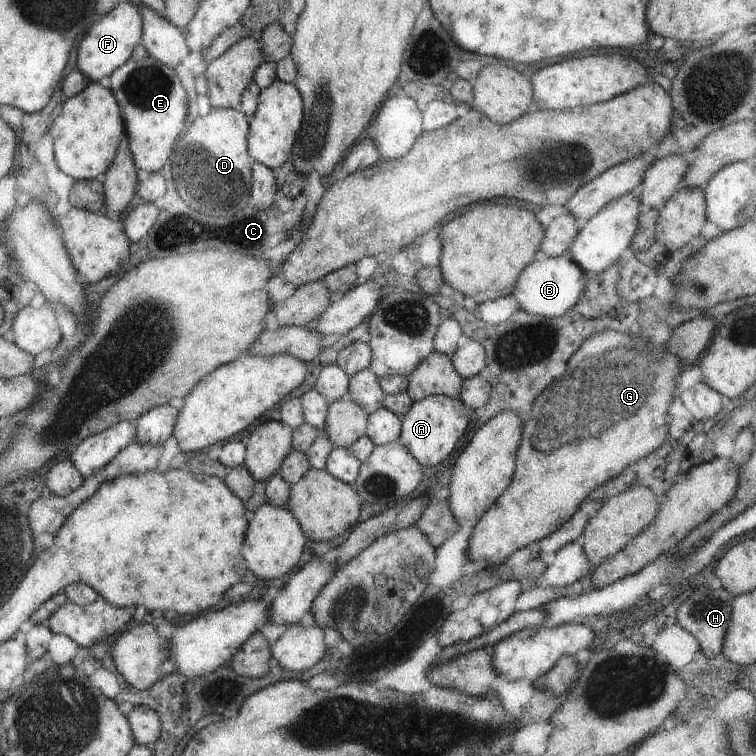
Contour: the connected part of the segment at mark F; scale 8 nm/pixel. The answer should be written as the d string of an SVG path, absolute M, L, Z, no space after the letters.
M131 2L117 4L113 10L109 10L105 16L91 24L77 44L75 68L71 69L59 81L58 87L64 98L77 94L90 82L95 82L99 78L107 76L124 62L127 62L135 46L140 44L141 35L139 7L131 4Z

